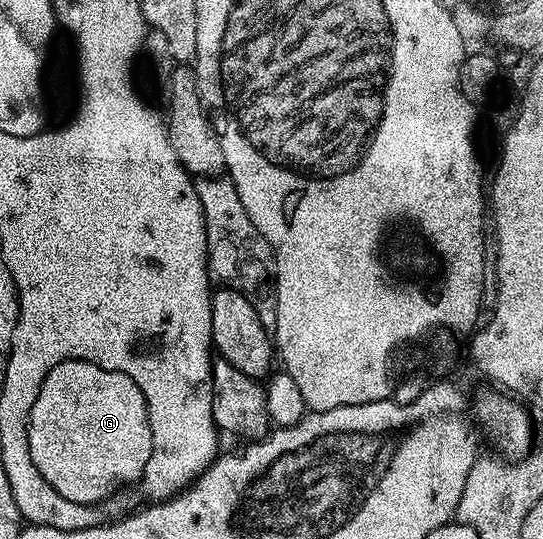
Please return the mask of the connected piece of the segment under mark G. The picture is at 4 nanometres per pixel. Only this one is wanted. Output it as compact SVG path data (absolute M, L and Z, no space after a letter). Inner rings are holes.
M63 361L47 373L47 377L39 389L38 397L32 404L31 413L28 416L27 446L30 447L31 461L39 473L64 499L89 507L98 505L98 502L113 493L114 487L119 483L139 482L143 478L146 463L150 461L150 455L153 454L153 431L149 423L145 396L142 395L141 388L134 383L134 379L130 379L124 372L98 367L97 364L89 361Z

